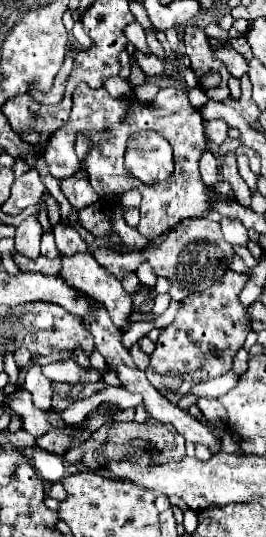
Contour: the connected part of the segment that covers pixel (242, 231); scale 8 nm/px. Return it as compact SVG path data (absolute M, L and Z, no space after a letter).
M224 216L222 218L222 232L224 232L224 238L230 242L230 244L246 244L248 242L248 230L244 228L244 224L234 218L234 216Z

